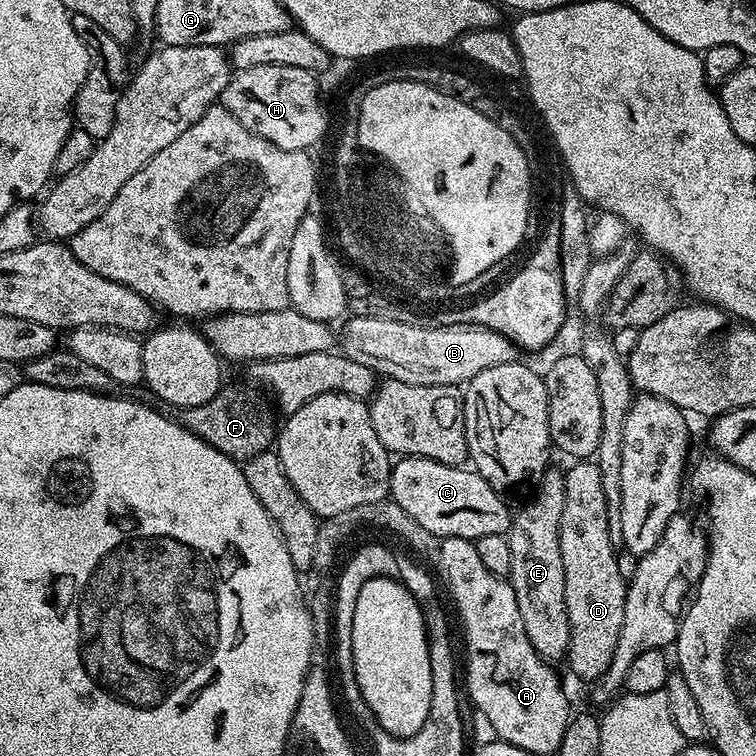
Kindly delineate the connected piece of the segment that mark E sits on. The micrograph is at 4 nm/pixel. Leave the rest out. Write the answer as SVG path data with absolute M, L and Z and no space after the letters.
M549 466L544 476L535 485L536 493L532 501L512 518L512 527L506 535L510 542L510 570L507 579L518 598L518 614L522 614L522 626L526 626L526 638L536 653L549 662L563 661L570 646L570 618L566 610L566 570L562 570L562 550L560 549L560 527L562 526L562 506L566 506L566 486L564 472Z

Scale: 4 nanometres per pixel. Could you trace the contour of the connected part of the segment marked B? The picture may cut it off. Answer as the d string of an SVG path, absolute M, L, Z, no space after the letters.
M353 316L346 321L348 322L344 328L344 336L342 332L338 340L339 351L362 365L369 365L370 358L372 358L379 362L387 377L406 385L454 385L459 387L472 380L482 370L490 369L492 366L515 363L519 359L518 355L520 355L519 348L512 344L509 339L506 339L504 335L479 326L439 327L410 320L396 321L370 316Z

